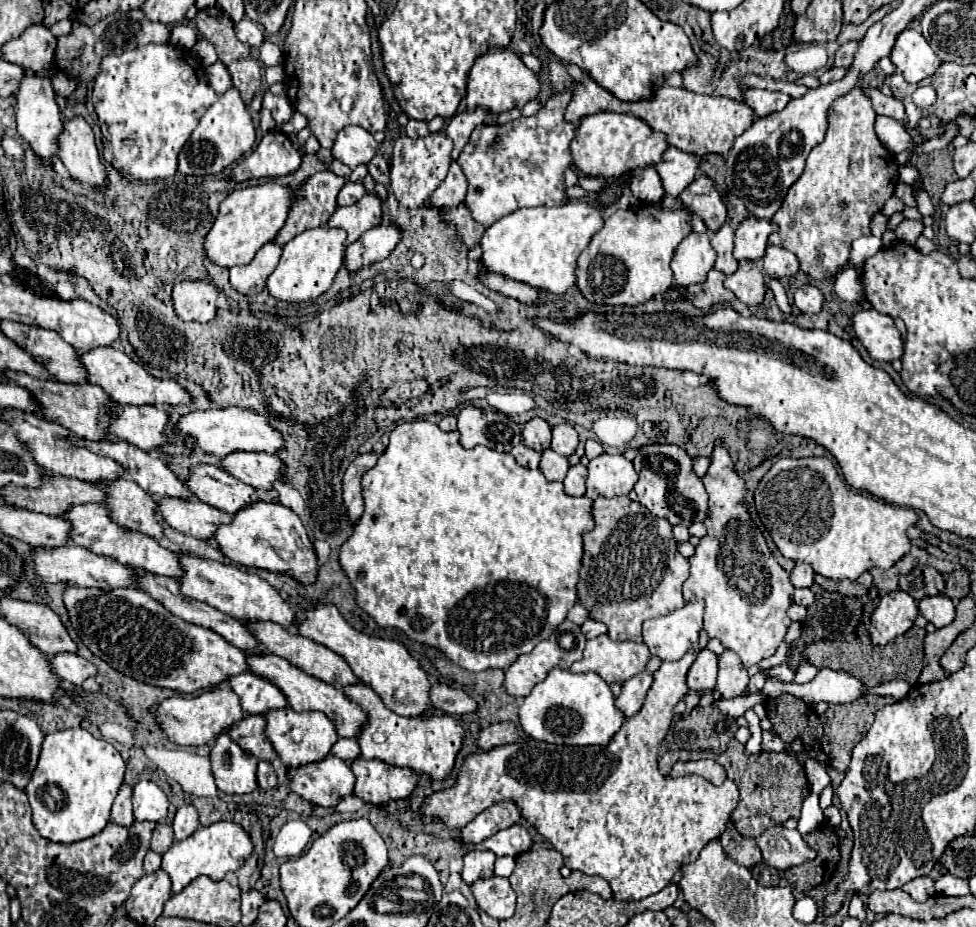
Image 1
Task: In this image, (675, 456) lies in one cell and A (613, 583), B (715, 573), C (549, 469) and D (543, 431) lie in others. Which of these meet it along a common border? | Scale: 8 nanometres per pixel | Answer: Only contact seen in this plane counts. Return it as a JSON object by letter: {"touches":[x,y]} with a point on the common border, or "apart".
{"A":{"touches":[653,513]},"B":{"touches":[708,499]},"C":"apart","D":"apart"}

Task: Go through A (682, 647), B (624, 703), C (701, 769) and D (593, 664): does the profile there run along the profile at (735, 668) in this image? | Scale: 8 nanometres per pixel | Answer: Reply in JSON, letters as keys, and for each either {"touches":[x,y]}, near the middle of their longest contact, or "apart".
{"A":"apart","B":"apart","C":"apart","D":"apart"}

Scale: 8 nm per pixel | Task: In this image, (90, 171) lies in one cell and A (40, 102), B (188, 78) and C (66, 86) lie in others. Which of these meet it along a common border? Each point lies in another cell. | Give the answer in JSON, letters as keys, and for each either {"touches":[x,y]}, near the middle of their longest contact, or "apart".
{"A":{"touches":[59,136]},"B":{"touches":[102,156]},"C":"apart"}

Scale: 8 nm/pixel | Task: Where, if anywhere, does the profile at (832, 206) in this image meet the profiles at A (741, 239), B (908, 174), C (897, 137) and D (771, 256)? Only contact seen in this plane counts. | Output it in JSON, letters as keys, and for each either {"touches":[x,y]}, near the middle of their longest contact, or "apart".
{"A":{"touches":[774,231]},"B":{"touches":[898,173]},"C":{"touches":[879,138]},"D":{"touches":[789,251]}}

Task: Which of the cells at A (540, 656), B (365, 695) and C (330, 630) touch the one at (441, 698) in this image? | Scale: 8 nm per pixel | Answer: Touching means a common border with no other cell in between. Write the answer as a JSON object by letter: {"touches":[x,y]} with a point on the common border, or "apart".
{"A":"apart","B":{"touches":[452,715]},"C":{"touches":[429,695]}}

